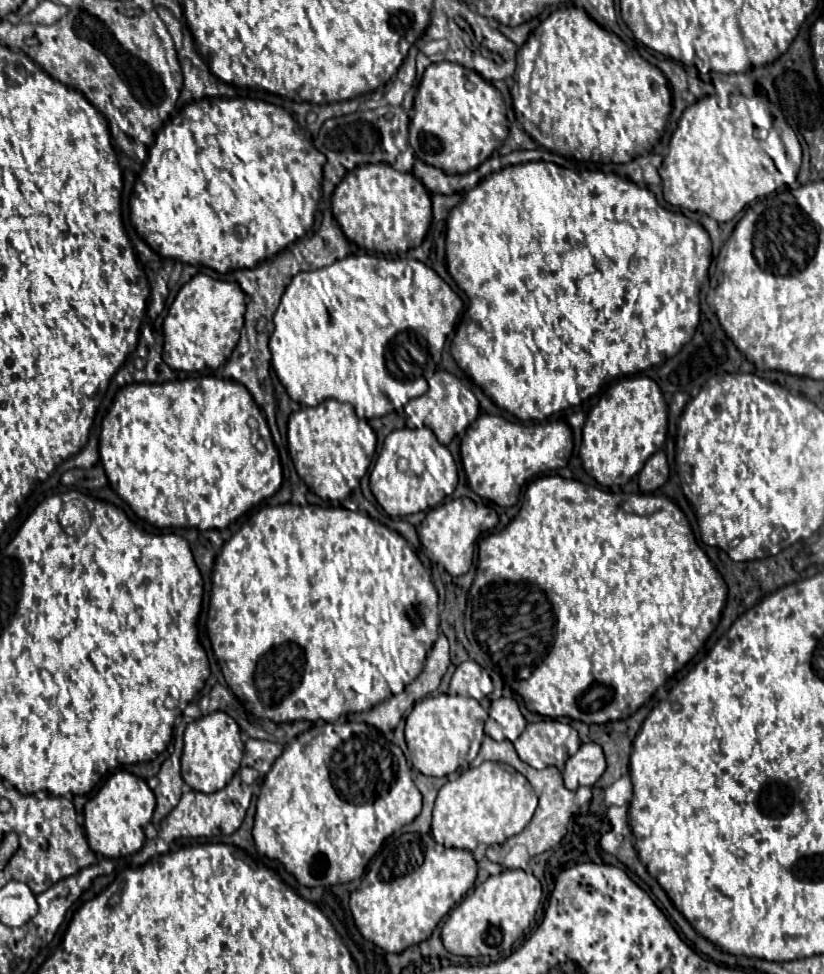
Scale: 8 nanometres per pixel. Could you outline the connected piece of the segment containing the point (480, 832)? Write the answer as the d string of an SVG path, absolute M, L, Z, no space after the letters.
M483 761L479 767L463 771L455 781L447 781L435 799L431 833L445 847L473 851L479 843L495 845L521 833L533 817L537 795L529 781L507 763Z

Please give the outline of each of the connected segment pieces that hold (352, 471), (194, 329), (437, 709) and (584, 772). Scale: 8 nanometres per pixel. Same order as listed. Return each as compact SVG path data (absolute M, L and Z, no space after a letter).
M329 399L317 407L301 407L291 413L287 443L297 475L307 487L321 499L343 501L355 487L359 487L361 477L367 473L375 455L377 437L365 419L357 419L353 405Z
M205 273L195 275L181 287L163 321L163 361L175 371L201 371L205 367L217 369L229 359L239 341L243 315L245 293L241 291L239 283L219 281Z
M435 695L417 701L405 723L405 741L413 767L423 775L445 777L457 771L463 763L471 763L485 737L483 723L487 717L487 711L471 697Z
M583 743L575 755L571 755L563 769L565 787L575 791L577 787L593 787L605 771L603 749L597 743Z

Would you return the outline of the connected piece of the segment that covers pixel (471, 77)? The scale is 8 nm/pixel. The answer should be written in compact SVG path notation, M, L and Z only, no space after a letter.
M441 61L441 63L431 63L425 69L415 95L413 111L415 113L409 123L409 145L413 147L415 155L421 161L437 169L443 169L445 173L465 173L469 169L475 169L507 137L507 117L505 117L507 109L499 89L495 89L493 83L485 81L477 71L469 71L457 63Z

